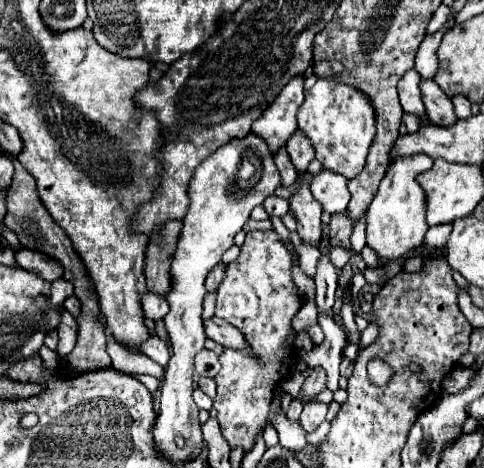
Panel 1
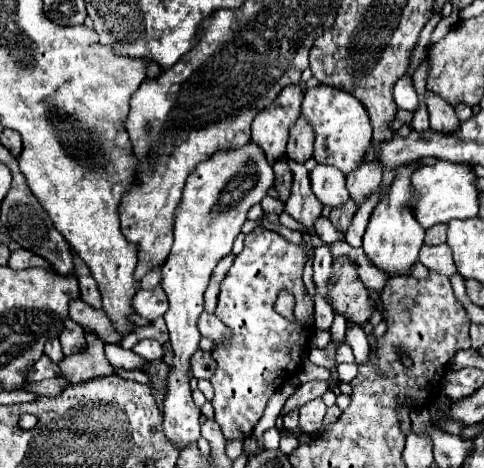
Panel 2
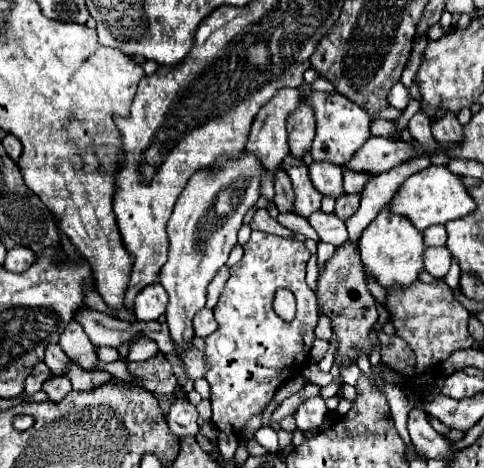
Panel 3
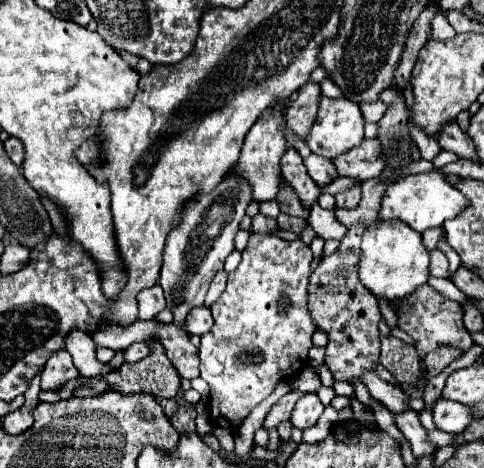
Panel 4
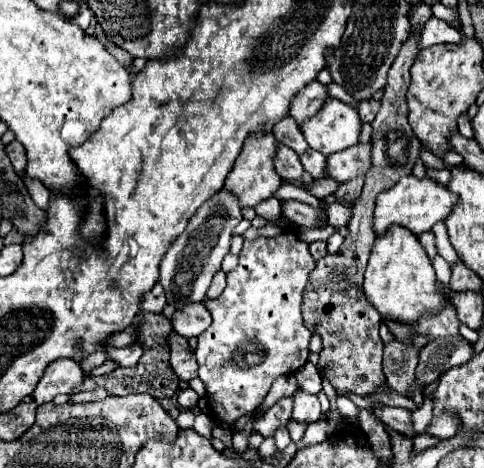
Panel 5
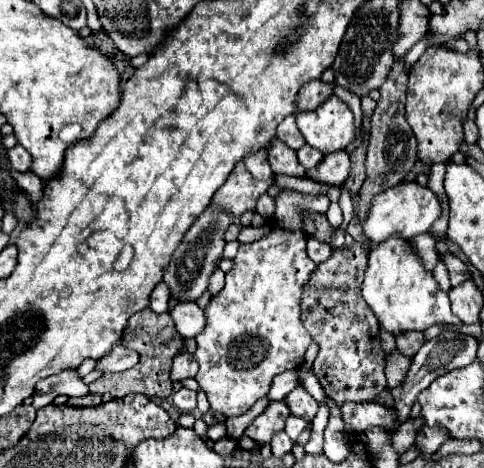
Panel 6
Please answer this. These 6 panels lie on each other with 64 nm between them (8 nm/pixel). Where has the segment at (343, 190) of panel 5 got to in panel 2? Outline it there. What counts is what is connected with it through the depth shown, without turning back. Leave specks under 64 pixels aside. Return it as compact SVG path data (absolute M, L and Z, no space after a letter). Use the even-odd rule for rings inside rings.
M348 200L348 204L342 204L340 208L332 208L330 220L332 220L336 226L340 226L342 230L346 230L348 224L352 222L356 210L358 210L358 206L356 206L352 200Z

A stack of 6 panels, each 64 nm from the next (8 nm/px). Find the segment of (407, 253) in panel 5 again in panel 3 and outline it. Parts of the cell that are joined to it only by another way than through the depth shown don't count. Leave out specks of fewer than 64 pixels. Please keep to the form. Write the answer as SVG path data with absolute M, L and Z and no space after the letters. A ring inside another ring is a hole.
M384 208L378 218L362 232L358 248L364 272L372 276L382 288L408 288L418 280L420 272L424 272L422 256L426 246L422 242L422 232L416 230L408 218L390 214L388 208Z

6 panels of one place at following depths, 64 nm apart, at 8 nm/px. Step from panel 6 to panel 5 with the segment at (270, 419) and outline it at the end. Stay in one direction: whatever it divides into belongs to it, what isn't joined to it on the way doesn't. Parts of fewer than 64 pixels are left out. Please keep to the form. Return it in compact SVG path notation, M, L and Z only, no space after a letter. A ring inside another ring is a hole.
M282 398L274 406L270 406L264 414L260 414L258 422L254 424L252 432L258 432L260 436L268 438L276 432L276 428L286 426L292 412L292 398Z

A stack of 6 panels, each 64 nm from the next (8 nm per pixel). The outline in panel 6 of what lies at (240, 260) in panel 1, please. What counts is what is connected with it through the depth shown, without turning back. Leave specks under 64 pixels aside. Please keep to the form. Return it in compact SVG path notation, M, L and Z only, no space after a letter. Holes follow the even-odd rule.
M282 190L274 198L276 210L268 220L270 232L252 244L242 244L234 258L232 270L226 274L226 286L222 292L212 296L206 308L206 326L196 336L198 350L194 354L200 370L194 376L198 386L206 392L212 412L224 416L242 416L248 412L256 400L264 398L270 390L272 378L280 372L300 368L304 362L304 352L310 346L312 338L308 336L306 328L300 322L300 300L302 290L308 284L316 264L306 254L306 230L304 218L308 214L326 214L330 200L328 196L308 196L302 192Z

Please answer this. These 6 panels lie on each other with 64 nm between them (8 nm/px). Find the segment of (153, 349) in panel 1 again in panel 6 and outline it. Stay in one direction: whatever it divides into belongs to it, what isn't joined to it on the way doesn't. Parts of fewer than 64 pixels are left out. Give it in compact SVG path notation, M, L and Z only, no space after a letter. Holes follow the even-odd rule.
M116 344L108 356L104 356L100 362L96 362L94 370L102 372L102 374L106 374L106 372L122 372L122 370L128 370L128 368L136 366L136 362L138 362L136 352L124 348L122 344Z

